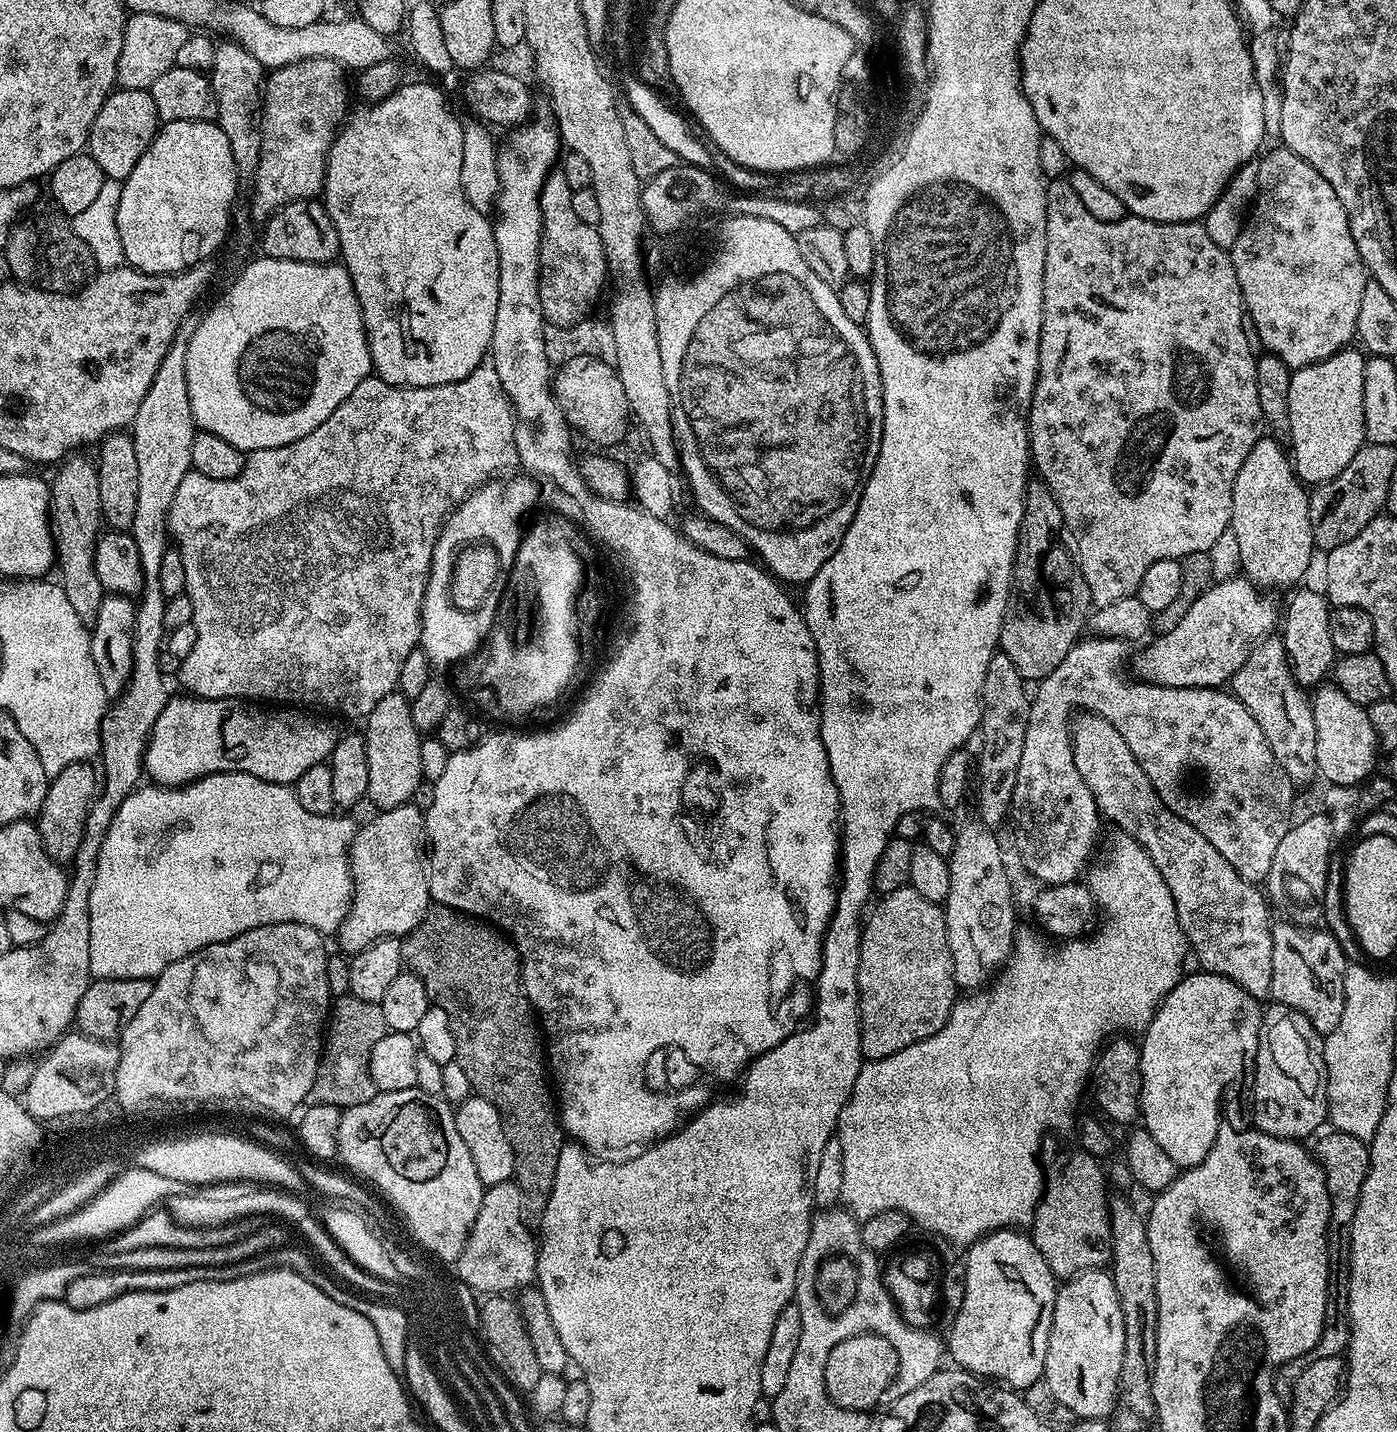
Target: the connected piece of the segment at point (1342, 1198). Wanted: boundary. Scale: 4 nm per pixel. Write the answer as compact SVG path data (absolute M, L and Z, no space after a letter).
M1335 1130L1329 1133L1329 1136L1321 1135L1320 1145L1314 1148L1314 1155L1324 1168L1328 1193L1332 1199L1332 1221L1328 1224L1328 1305L1324 1329L1314 1349L1316 1356L1340 1356L1348 1346L1348 1329L1342 1326L1342 1290L1348 1287L1348 1263L1350 1262L1348 1237L1352 1231L1354 1210L1358 1210L1362 1182L1368 1173L1368 1144L1354 1138L1354 1134Z

